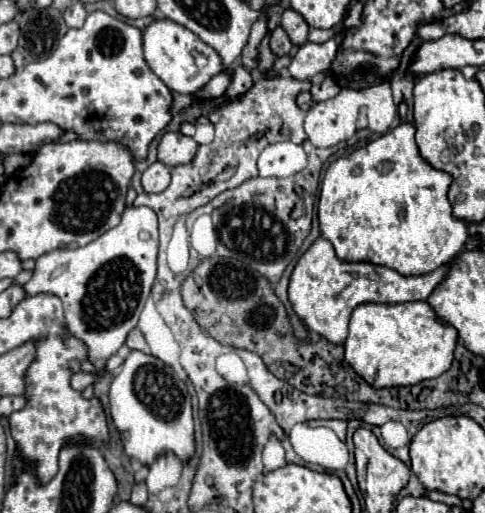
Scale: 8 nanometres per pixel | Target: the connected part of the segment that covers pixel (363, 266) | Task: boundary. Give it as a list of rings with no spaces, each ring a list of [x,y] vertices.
[[[318,237],[310,249],[298,259],[288,287],[290,303],[296,315],[306,323],[306,327],[332,343],[344,343],[348,335],[348,319],[354,307],[360,303],[406,303],[406,301],[426,301],[430,293],[448,275],[452,263],[446,263],[426,275],[400,275],[394,269],[374,265],[368,261],[342,261],[336,257],[334,247],[328,239]]]

